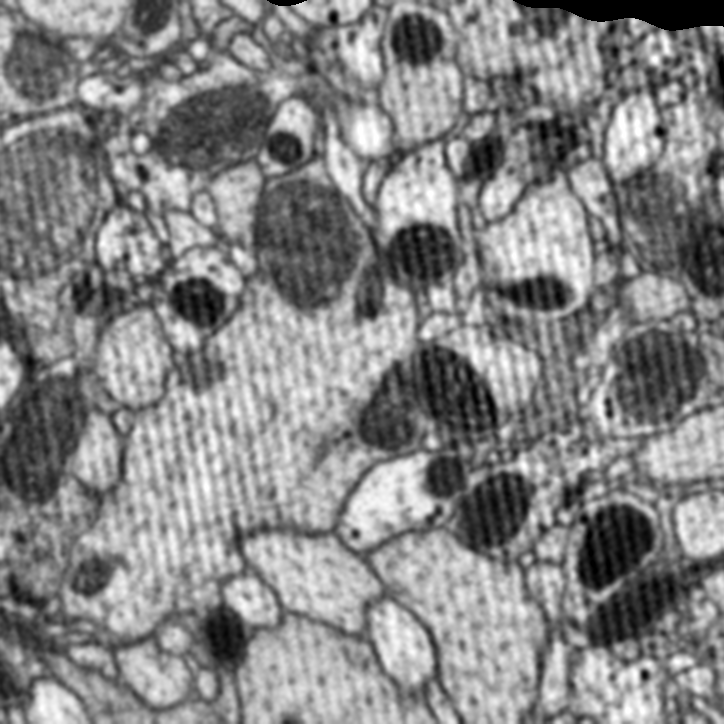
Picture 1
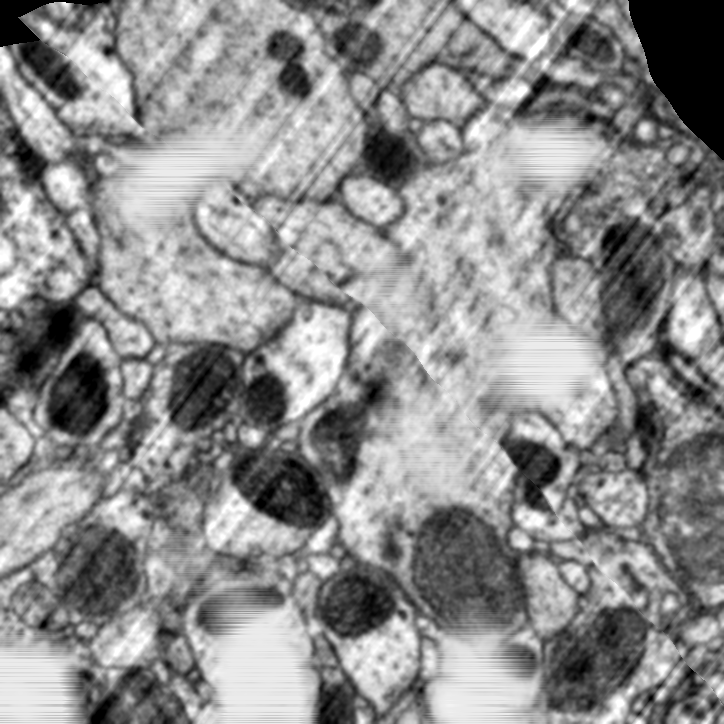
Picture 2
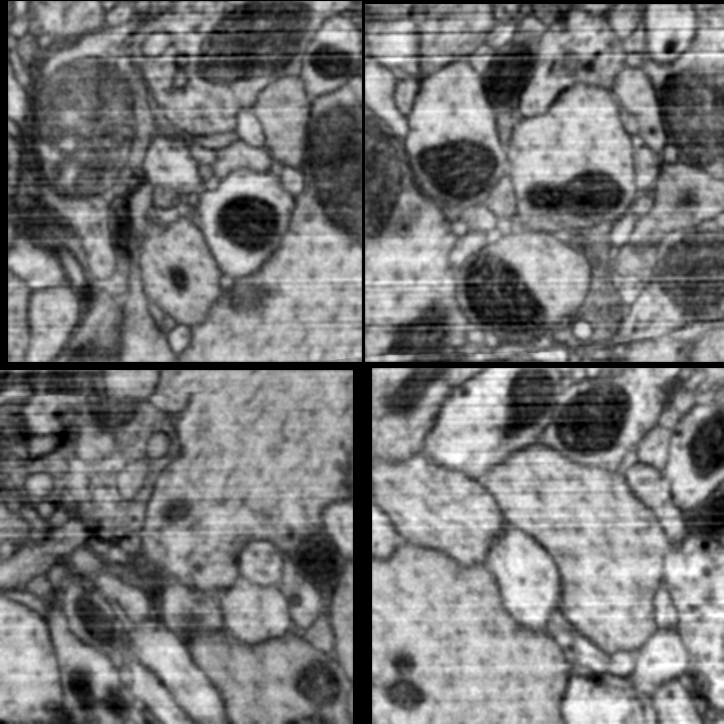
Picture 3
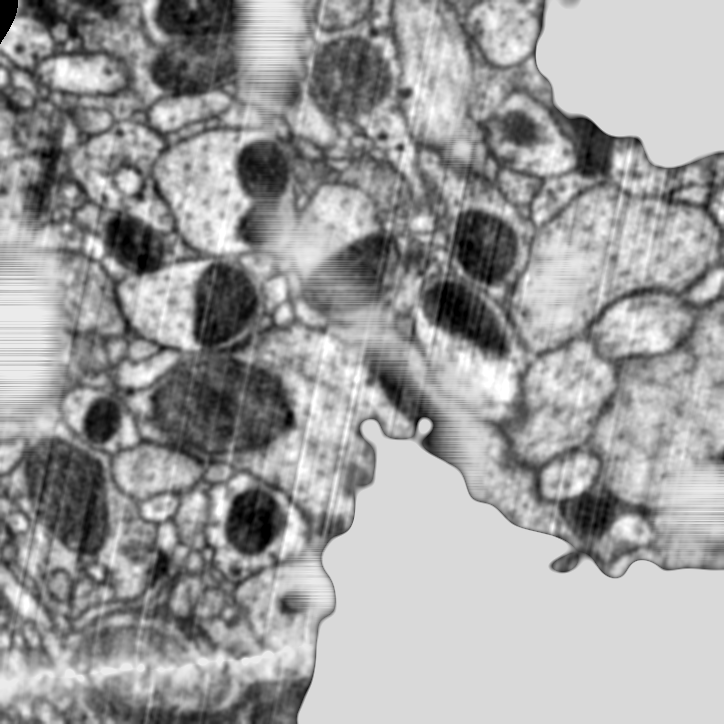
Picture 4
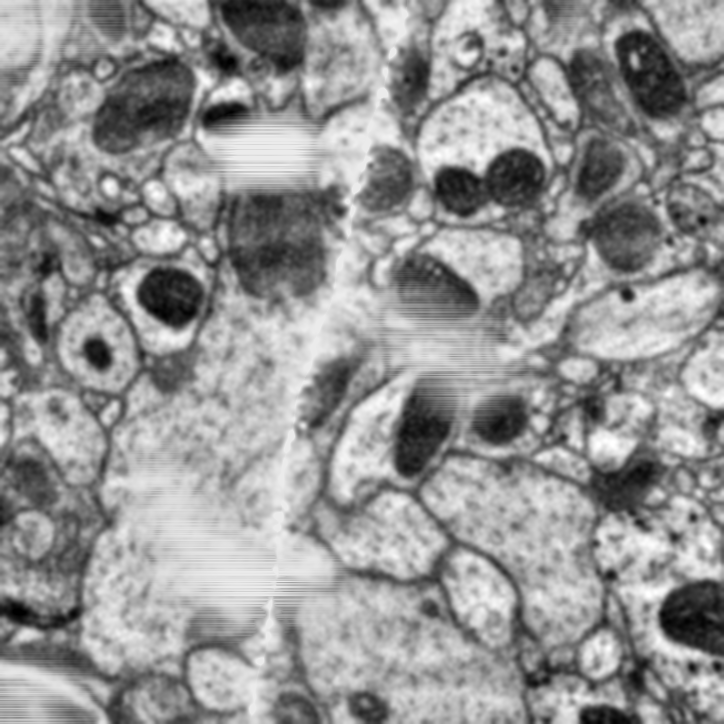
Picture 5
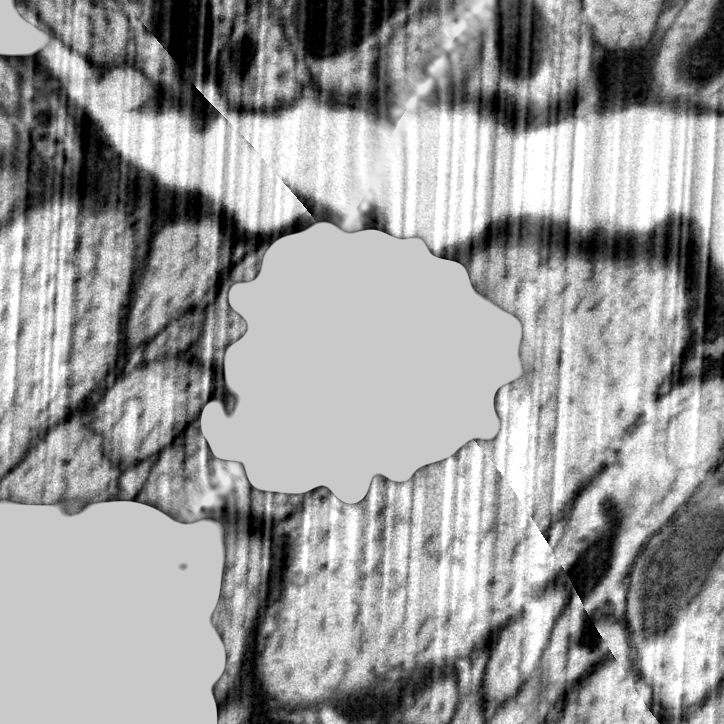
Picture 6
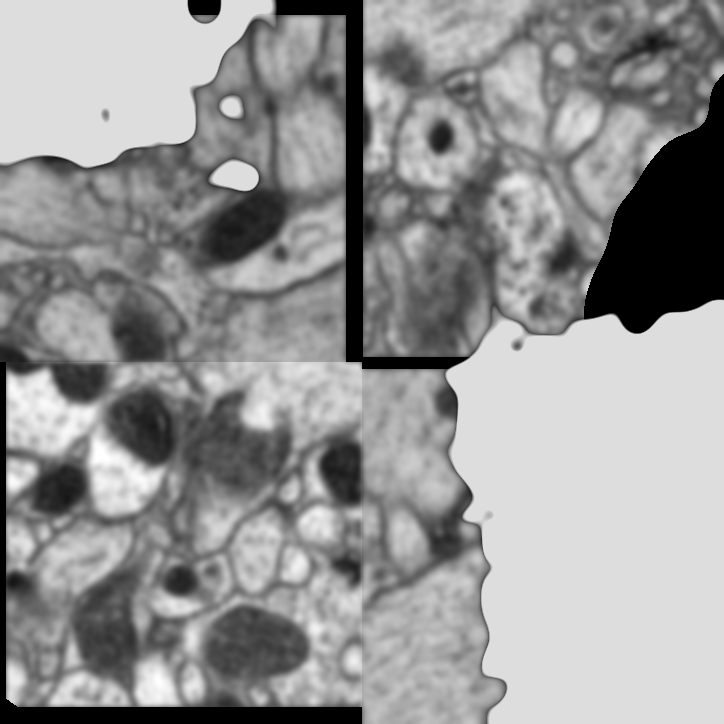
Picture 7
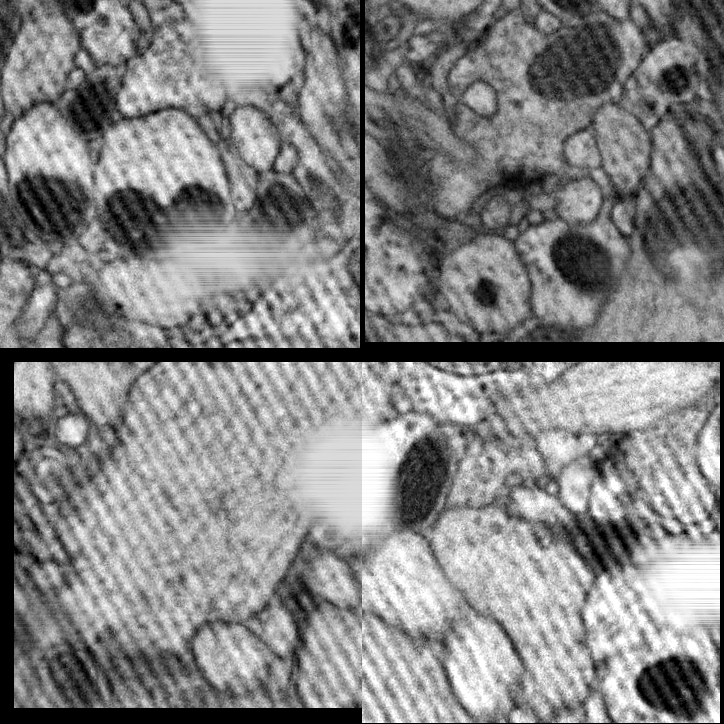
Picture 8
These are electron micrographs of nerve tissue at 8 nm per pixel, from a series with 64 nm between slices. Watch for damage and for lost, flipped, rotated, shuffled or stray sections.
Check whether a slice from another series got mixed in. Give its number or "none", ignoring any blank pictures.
6

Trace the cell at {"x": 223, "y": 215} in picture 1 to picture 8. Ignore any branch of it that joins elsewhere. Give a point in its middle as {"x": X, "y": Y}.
{"x": 623, "y": 141}

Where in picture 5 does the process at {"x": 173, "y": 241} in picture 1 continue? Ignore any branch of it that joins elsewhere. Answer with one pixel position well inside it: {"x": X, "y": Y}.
{"x": 162, "y": 237}

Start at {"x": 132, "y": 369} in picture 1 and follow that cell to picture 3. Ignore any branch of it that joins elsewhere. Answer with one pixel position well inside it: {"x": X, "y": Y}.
{"x": 178, "y": 270}

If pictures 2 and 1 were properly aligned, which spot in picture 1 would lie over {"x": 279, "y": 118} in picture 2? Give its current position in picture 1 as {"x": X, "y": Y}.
{"x": 317, "y": 714}

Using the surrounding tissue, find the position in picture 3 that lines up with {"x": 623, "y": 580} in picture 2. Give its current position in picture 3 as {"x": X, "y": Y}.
{"x": 189, "y": 83}

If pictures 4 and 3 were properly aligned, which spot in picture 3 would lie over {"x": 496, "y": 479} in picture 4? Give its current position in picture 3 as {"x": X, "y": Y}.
{"x": 342, "y": 465}

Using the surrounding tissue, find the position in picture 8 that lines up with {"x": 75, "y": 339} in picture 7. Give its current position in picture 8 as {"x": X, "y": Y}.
{"x": 152, "y": 281}

